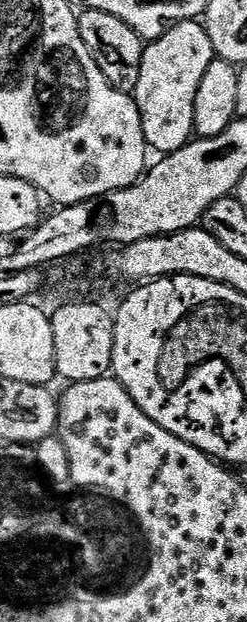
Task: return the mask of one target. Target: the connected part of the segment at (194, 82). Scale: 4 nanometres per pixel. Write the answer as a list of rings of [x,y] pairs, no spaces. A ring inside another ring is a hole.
[[[198,20],[179,21],[144,48],[141,75],[134,91],[141,111],[145,139],[156,154],[166,155],[185,147],[195,133],[195,100],[209,63],[217,60],[207,28]]]

